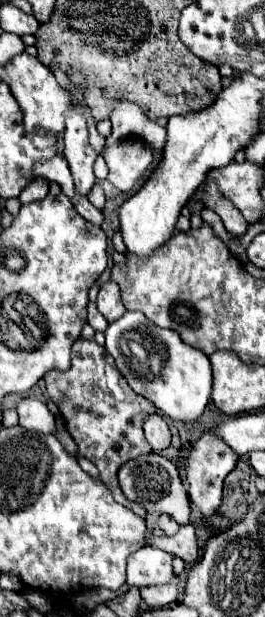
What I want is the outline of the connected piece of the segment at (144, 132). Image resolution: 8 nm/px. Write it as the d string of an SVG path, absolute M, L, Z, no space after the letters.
M109 98L113 110L109 114L112 123L112 131L106 138L105 146L101 150L100 155L103 156L105 148L111 146L119 138L135 134L139 138L143 138L147 144L151 144L155 150L163 150L165 146L165 128L159 126L157 122L153 122L139 104L135 102L127 102L121 98Z

